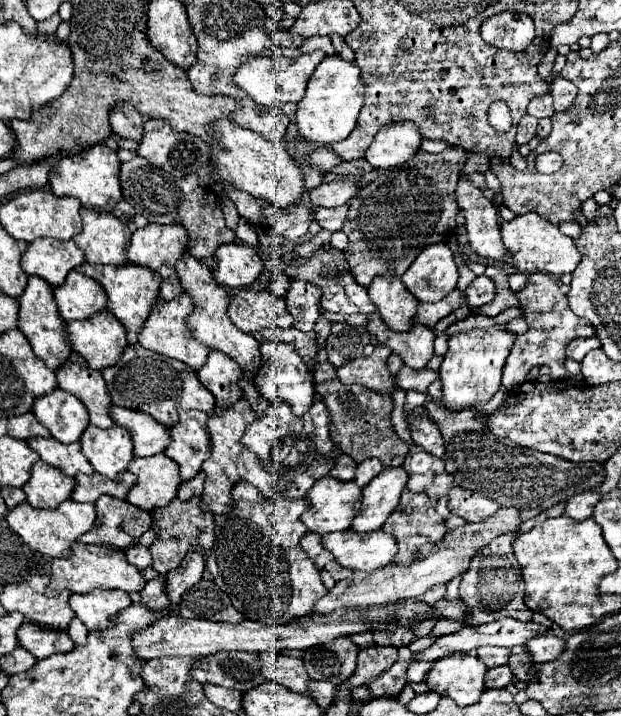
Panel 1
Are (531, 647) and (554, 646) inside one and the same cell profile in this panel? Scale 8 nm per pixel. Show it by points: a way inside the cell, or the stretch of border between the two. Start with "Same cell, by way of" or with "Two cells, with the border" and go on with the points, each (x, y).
Same cell, by way of (552, 643)

